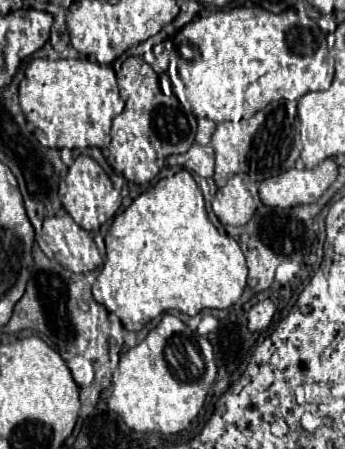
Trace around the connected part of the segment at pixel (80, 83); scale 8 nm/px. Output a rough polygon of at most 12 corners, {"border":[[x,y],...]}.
{"border":[[32,59],[18,95],[42,147],[108,147],[114,69]]}

